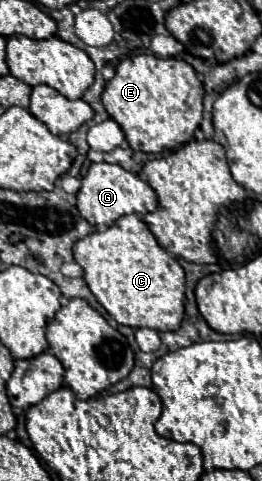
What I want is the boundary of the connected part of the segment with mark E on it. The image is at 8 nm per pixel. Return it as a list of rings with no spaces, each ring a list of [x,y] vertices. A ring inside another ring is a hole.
[[[141,54],[125,58],[107,82],[101,102],[111,120],[119,124],[129,146],[141,152],[163,152],[179,148],[193,138],[203,112],[203,84],[193,66],[177,58]]]

